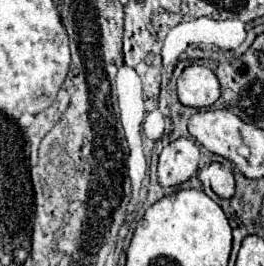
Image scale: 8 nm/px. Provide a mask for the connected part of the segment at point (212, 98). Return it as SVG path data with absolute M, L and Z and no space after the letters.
M193 63L177 79L177 95L187 107L211 107L219 99L219 81L211 69Z

